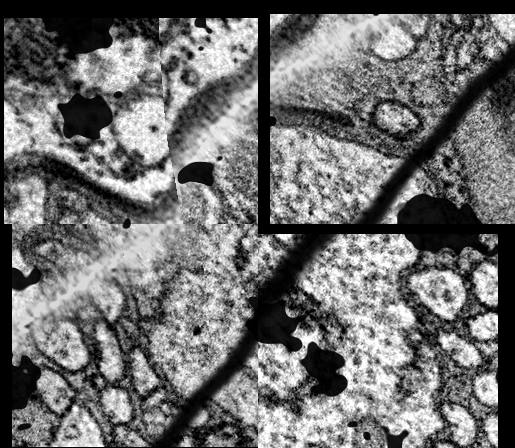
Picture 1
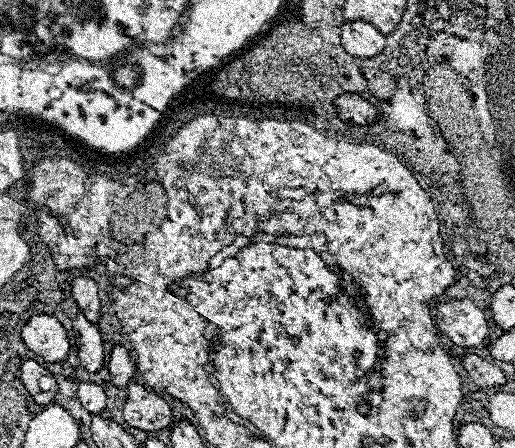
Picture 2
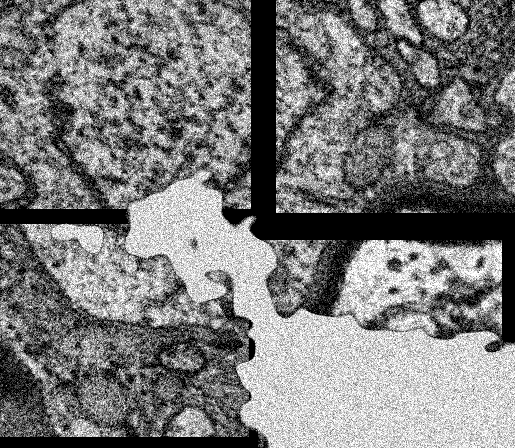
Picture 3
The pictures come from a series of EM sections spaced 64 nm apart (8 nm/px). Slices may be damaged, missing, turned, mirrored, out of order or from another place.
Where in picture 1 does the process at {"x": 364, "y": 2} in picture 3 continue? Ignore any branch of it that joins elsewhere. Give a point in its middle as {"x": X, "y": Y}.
{"x": 144, "y": 380}

